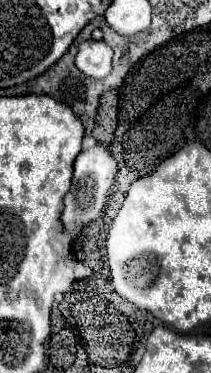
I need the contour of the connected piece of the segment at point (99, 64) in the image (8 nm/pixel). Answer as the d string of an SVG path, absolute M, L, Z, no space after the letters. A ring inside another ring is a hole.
M87 40L79 46L75 66L91 78L105 78L111 72L111 58L113 50L109 44L105 44L103 40Z

